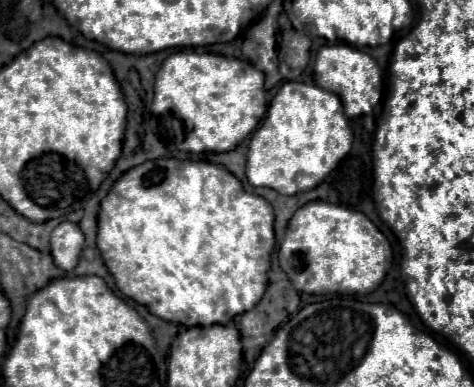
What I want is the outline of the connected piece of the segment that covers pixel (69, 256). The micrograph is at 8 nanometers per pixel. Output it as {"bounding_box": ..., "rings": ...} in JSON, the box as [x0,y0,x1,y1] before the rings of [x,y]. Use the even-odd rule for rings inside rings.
{"bounding_box":[50,222,84,270],"rings":[[[60,222],[50,236],[54,264],[62,270],[74,270],[84,246],[84,234],[74,222]]]}

